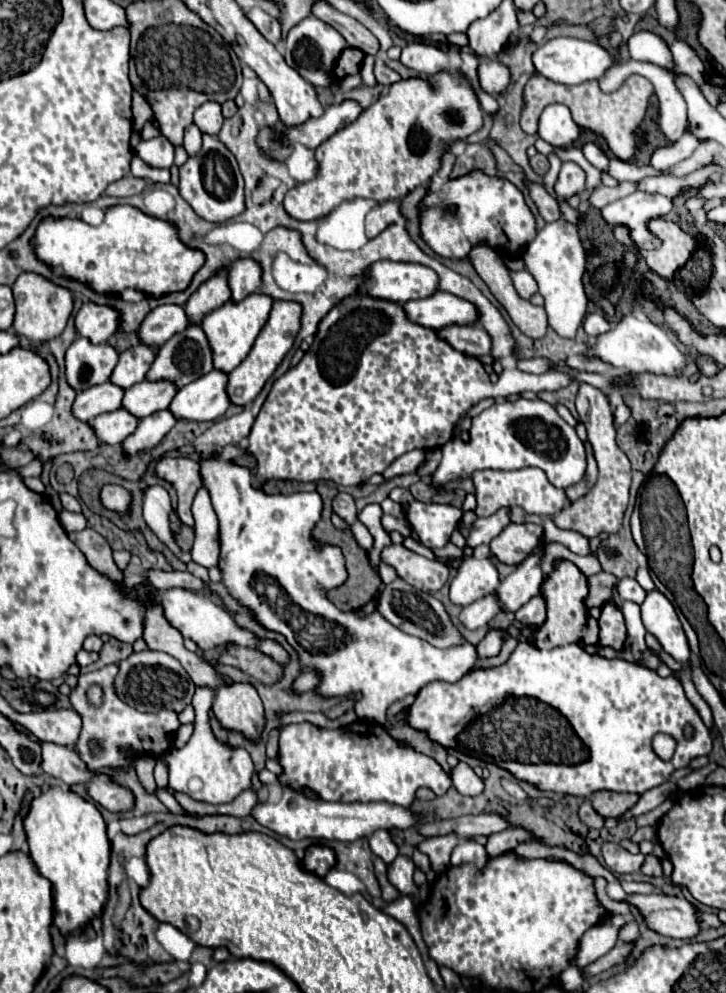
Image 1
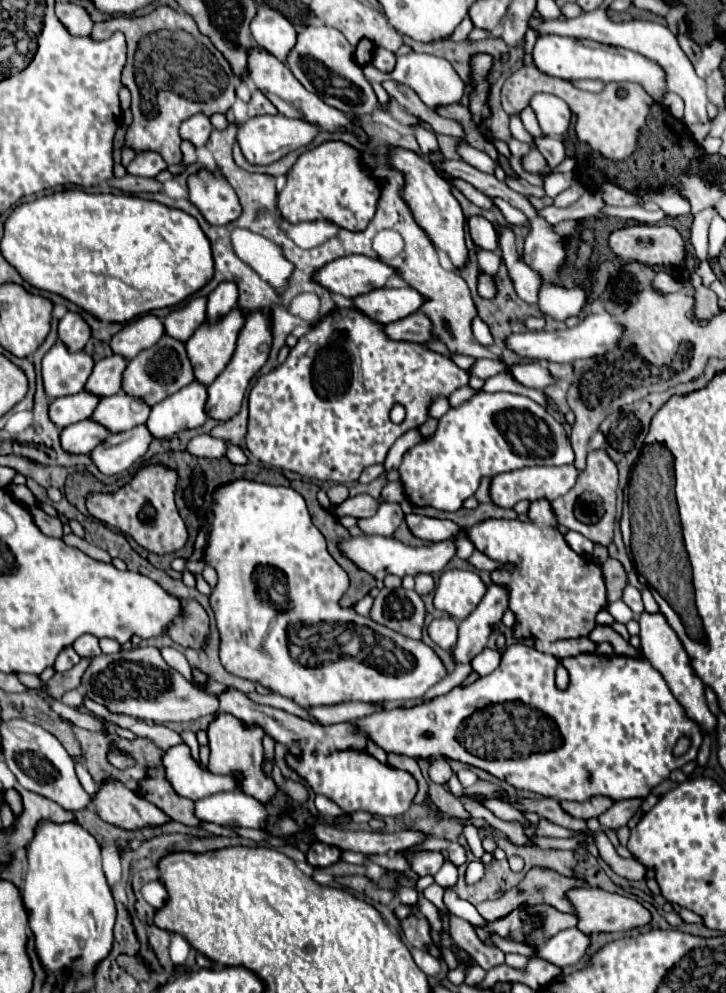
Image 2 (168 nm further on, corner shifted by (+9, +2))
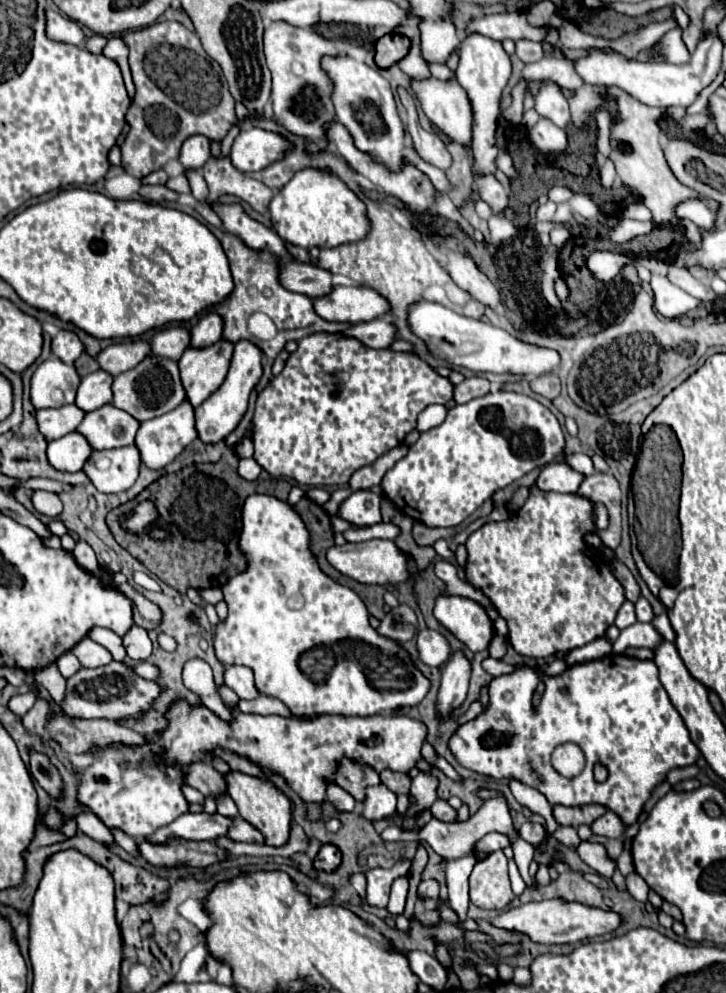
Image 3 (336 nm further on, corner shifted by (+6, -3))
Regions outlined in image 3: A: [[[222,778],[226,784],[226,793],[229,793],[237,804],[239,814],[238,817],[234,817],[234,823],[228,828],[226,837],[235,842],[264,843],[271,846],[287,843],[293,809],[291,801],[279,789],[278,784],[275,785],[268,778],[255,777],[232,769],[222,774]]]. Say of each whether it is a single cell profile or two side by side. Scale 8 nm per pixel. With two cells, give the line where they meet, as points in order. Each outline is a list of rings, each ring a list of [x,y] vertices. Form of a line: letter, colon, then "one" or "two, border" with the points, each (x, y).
A: two, border (239, 815), (245, 818), (263, 836), (263, 842)

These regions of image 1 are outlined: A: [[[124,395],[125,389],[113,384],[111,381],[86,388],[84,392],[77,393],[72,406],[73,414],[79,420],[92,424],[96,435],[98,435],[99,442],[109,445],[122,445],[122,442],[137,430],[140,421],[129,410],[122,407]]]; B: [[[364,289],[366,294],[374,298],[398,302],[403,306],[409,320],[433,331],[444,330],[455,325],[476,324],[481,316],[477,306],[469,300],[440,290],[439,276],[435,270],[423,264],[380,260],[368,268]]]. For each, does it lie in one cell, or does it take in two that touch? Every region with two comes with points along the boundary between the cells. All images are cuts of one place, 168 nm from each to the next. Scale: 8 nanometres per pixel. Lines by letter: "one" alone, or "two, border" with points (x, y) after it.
A: two, border (122, 407), (96, 415), (89, 421)
B: two, border (439, 290), (426, 297), (406, 301), (402, 305)

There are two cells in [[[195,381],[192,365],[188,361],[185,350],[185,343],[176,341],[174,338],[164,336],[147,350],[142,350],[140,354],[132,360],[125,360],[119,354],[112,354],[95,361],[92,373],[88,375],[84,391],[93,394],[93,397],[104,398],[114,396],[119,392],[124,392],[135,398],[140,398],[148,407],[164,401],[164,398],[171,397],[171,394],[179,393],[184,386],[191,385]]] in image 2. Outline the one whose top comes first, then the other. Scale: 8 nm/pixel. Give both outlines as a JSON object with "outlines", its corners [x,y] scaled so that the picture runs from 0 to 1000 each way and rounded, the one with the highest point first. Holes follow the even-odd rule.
{"outlines":[[[[226,335],[209,350],[196,352],[182,363],[175,364],[167,381],[167,395],[193,401],[200,408],[208,410],[226,404],[226,401],[236,400],[236,397],[247,396],[253,389],[263,388],[264,384],[269,384],[269,381],[255,345],[242,343]]],[[[157,355],[140,363],[131,364],[127,376],[121,378],[121,383],[117,386],[116,394],[134,401],[164,397],[174,366],[172,361]]]]}

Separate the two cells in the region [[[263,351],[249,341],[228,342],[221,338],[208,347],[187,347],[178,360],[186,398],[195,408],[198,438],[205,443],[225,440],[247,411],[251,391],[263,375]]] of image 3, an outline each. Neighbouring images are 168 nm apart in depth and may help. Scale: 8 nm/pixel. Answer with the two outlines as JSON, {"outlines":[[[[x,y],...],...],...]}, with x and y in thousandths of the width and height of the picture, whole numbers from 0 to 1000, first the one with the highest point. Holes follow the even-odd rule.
{"outlines":[[[[304,340],[287,349],[258,349],[245,363],[256,401],[267,411],[299,394],[313,380],[325,344]]],[[[332,341],[325,344],[315,375],[307,383],[307,387],[274,410],[269,411],[270,433],[277,444],[298,446],[310,443],[329,428],[339,416],[337,414],[340,414],[346,394],[348,394],[362,378],[361,362],[362,353],[343,341]]]]}

